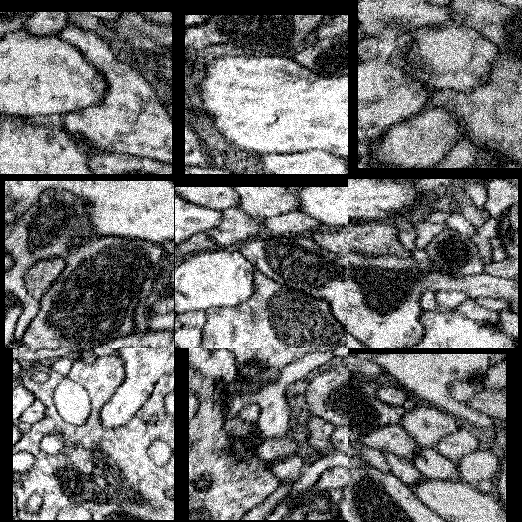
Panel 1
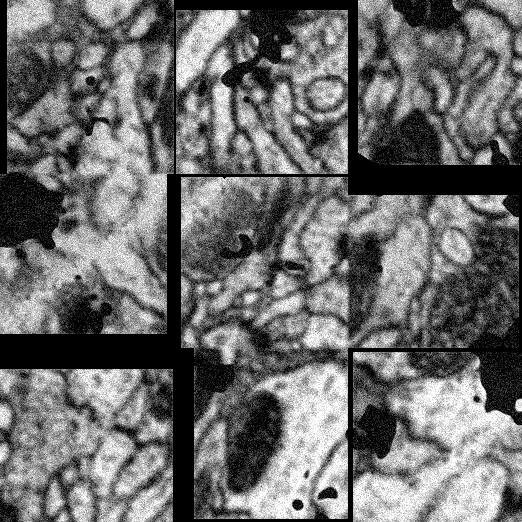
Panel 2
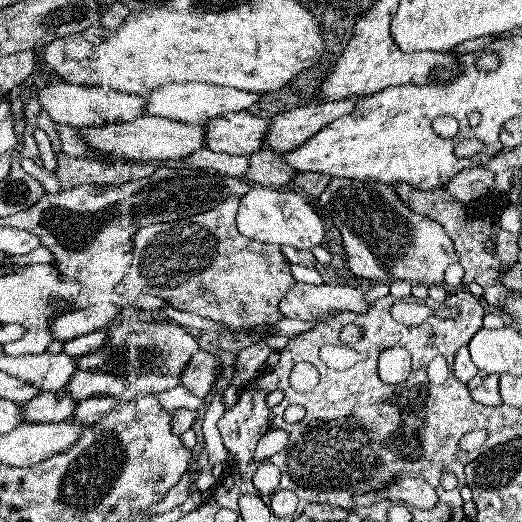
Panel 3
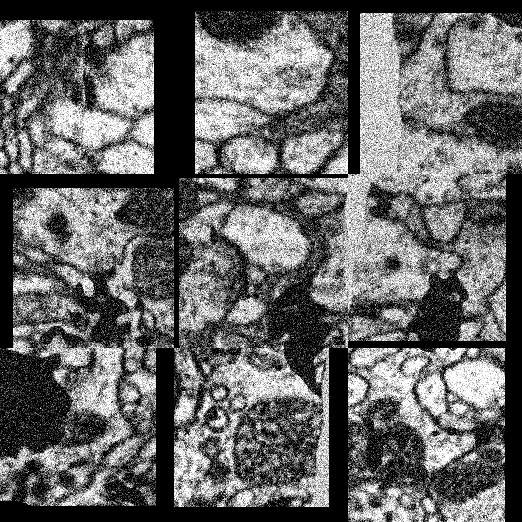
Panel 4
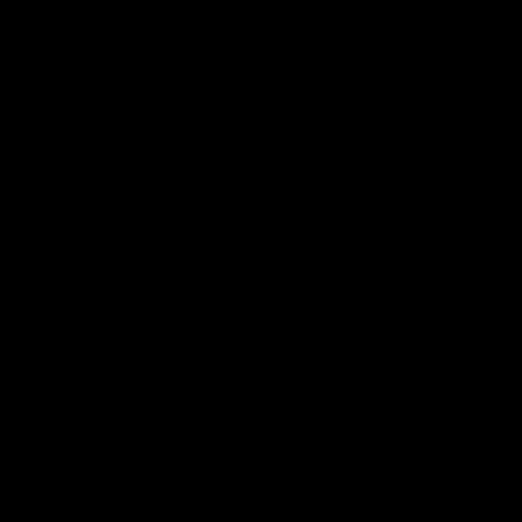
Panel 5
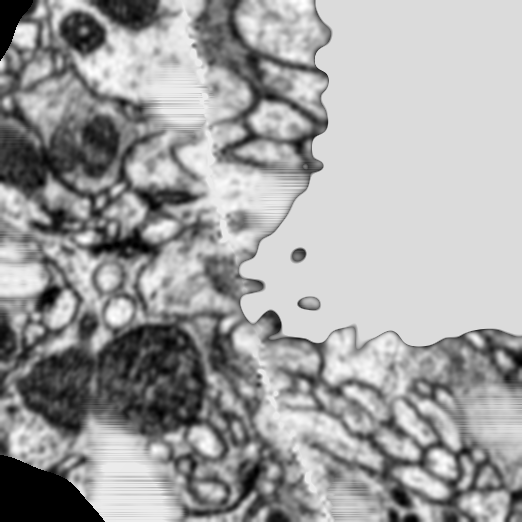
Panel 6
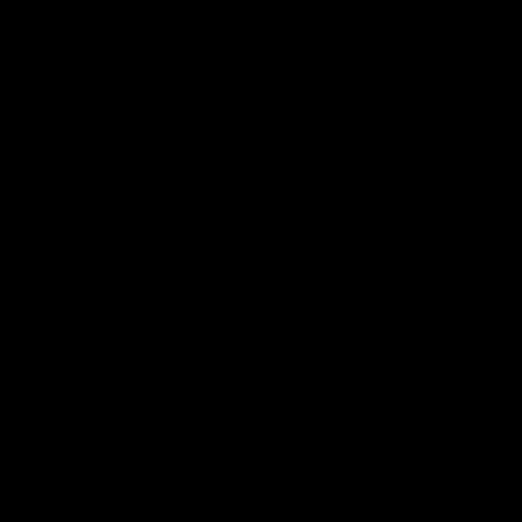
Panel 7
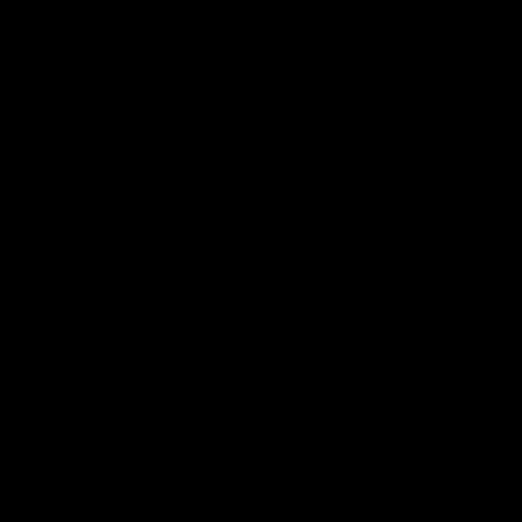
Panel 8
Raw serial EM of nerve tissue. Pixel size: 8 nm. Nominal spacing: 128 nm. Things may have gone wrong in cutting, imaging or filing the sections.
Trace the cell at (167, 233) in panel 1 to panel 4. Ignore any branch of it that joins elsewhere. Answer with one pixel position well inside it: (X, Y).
(431, 172)

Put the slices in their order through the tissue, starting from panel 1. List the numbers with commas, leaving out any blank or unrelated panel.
1, 3, 4, 6, 2

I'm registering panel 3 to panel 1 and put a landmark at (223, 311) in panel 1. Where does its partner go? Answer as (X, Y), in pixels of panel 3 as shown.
(265, 253)

